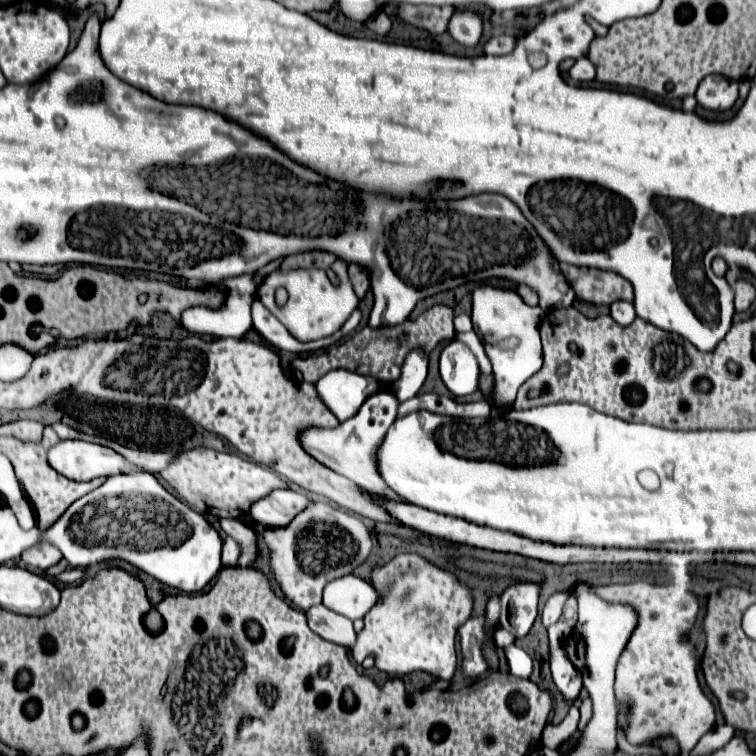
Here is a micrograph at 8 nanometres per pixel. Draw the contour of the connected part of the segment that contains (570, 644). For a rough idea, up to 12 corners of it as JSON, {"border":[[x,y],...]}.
{"border":[[572,632],[564,644],[568,660],[586,670],[586,642]]}

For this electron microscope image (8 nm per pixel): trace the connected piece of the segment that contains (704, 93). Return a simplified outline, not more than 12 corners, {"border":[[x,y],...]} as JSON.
{"border":[[720,74],[700,82],[696,100],[726,112],[738,100],[738,82]]}

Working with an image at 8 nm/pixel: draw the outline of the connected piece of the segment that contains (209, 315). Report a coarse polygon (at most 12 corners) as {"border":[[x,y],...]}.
{"border":[[252,274],[218,282],[220,308],[192,306],[182,324],[196,334],[242,338],[252,328]]}

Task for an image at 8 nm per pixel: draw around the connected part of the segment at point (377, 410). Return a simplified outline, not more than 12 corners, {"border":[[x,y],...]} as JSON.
{"border":[[376,392],[336,428],[304,428],[300,446],[372,494],[400,500],[374,462],[400,400]]}

